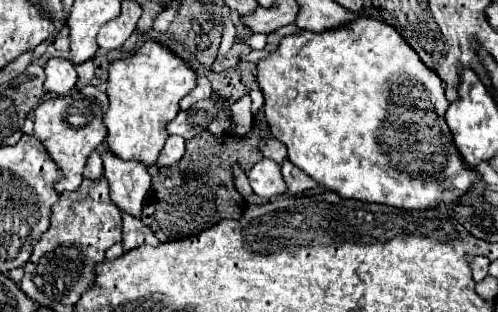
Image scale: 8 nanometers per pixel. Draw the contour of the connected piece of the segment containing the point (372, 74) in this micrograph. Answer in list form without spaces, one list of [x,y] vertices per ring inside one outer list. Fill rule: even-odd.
[[[360,16],[360,18],[354,18],[354,22],[350,22],[348,26],[330,28],[330,30],[324,30],[318,34],[316,32],[296,32],[292,36],[282,38],[278,48],[270,56],[260,60],[256,64],[256,68],[258,68],[256,82],[264,94],[264,118],[268,122],[272,136],[278,138],[286,146],[288,160],[294,166],[304,170],[310,178],[324,184],[326,188],[338,192],[342,198],[354,198],[354,200],[362,200],[362,202],[378,202],[378,204],[388,204],[388,206],[402,208],[402,210],[424,210],[426,206],[448,204],[454,200],[458,202],[466,194],[466,190],[478,180],[478,174],[474,170],[466,170],[466,166],[462,166],[462,158],[458,158],[458,152],[454,150],[454,142],[452,142],[450,130],[444,120],[444,112],[450,104],[446,102],[446,96],[442,90],[442,80],[438,76],[434,76],[434,70],[422,66],[418,54],[414,54],[414,50],[408,46],[408,42],[386,22],[382,22],[378,18]]]

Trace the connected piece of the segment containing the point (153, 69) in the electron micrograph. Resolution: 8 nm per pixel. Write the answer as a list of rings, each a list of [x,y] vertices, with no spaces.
[[[146,42],[126,60],[112,62],[106,86],[110,106],[104,114],[108,150],[122,160],[136,160],[146,168],[156,166],[160,150],[168,138],[166,124],[178,116],[178,102],[192,92],[194,82],[194,70],[190,70],[184,62],[178,62],[170,50],[156,42]]]

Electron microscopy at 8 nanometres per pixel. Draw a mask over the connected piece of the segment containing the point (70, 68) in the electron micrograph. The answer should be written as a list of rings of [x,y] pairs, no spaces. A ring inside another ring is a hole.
[[[50,58],[44,70],[46,70],[44,88],[52,94],[58,94],[58,96],[66,96],[78,80],[74,64],[64,58]]]

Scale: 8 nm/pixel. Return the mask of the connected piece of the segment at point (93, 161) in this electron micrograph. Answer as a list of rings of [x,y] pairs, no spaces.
[[[92,152],[88,156],[88,162],[84,166],[84,178],[90,178],[90,180],[102,178],[102,156],[98,152]]]

